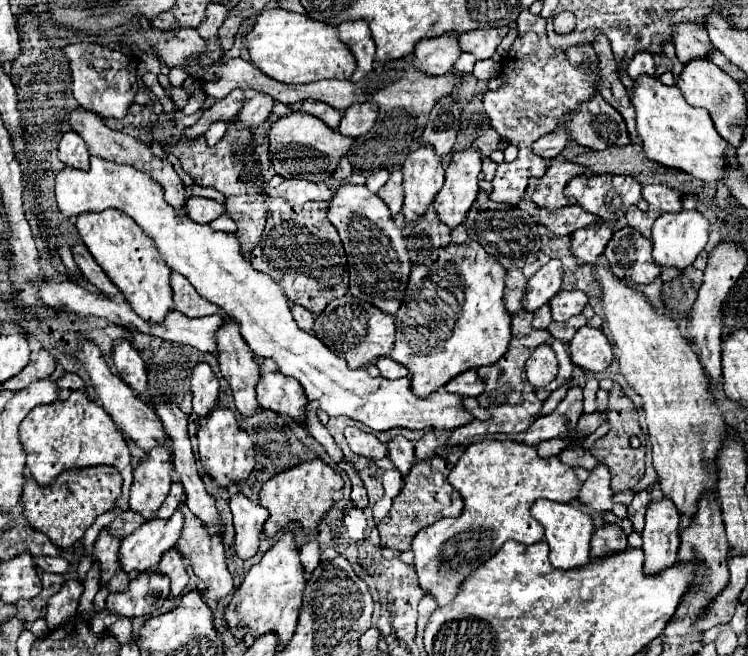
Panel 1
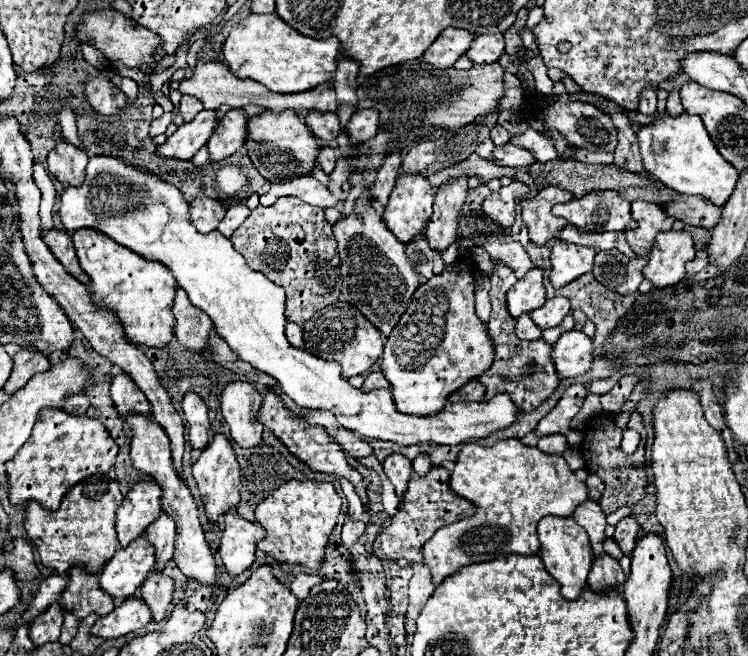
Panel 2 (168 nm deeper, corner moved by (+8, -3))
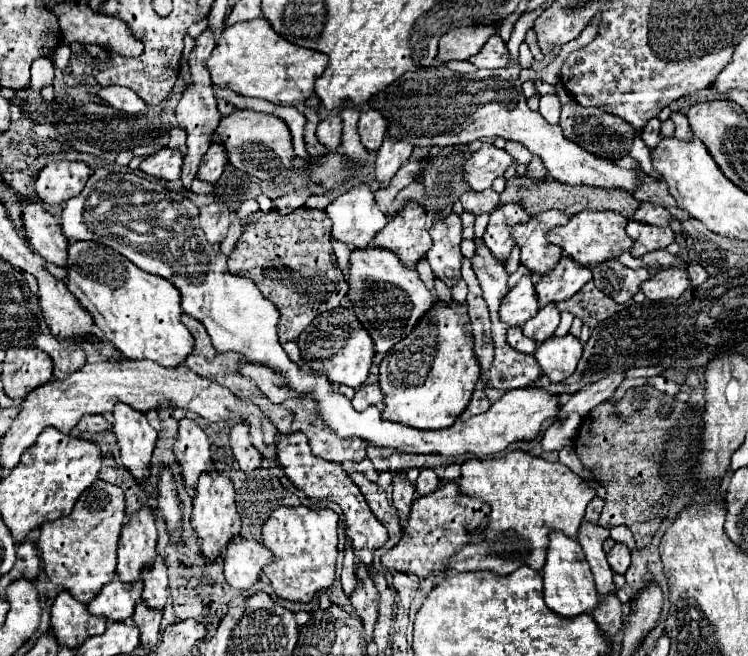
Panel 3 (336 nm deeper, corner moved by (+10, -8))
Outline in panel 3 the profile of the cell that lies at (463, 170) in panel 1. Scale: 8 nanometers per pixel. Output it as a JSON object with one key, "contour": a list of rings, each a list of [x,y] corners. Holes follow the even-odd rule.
{"contour":[[[450,214],[444,220],[438,220],[432,230],[432,248],[426,254],[426,260],[430,262],[430,268],[436,278],[440,278],[450,288],[458,284],[460,280],[460,268],[462,268],[462,224],[458,214]]]}

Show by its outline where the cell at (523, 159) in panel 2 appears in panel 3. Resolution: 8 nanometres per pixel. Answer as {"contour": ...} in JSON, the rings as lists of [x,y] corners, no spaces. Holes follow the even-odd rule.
{"contour":[[[490,142],[482,144],[482,148],[478,152],[474,152],[462,168],[468,190],[482,192],[482,190],[490,188],[492,182],[496,180],[496,176],[504,174],[506,168],[512,164],[512,160],[514,158],[508,152],[496,148],[494,144],[490,144]]]}

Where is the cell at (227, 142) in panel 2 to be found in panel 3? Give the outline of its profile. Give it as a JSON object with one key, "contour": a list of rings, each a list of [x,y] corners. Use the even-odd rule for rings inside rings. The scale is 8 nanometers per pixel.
{"contour":[[[212,144],[208,148],[208,152],[204,154],[202,162],[200,162],[198,178],[204,180],[204,182],[210,182],[210,184],[216,184],[218,178],[222,176],[222,172],[224,172],[226,164],[228,164],[228,158],[226,158],[226,152],[224,152],[224,146]]]}

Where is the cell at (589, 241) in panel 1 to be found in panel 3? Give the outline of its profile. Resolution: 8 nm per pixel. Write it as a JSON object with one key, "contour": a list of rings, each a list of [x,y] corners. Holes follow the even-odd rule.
{"contour":[[[562,258],[554,270],[540,278],[536,284],[536,298],[540,308],[546,304],[556,304],[562,300],[570,300],[586,282],[592,280],[590,268],[574,264],[570,258]]]}

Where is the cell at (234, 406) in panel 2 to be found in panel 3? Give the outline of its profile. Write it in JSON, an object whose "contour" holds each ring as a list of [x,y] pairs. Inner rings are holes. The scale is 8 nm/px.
{"contour":[[[236,424],[230,432],[230,448],[234,452],[234,458],[240,464],[240,470],[244,472],[252,472],[256,468],[260,468],[262,464],[262,456],[260,452],[250,444],[248,440],[248,426],[246,424]]]}

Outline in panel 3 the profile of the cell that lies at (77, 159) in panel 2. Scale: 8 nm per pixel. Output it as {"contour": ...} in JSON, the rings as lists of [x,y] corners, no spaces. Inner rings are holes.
{"contour":[[[48,162],[40,172],[34,188],[36,196],[46,204],[62,204],[72,196],[78,196],[90,176],[90,168],[84,162]]]}

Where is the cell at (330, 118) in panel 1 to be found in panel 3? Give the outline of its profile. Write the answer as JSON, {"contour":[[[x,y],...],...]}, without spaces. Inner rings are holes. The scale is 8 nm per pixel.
{"contour":[[[330,114],[326,120],[318,124],[316,136],[328,150],[336,150],[340,146],[340,136],[342,136],[342,118]]]}

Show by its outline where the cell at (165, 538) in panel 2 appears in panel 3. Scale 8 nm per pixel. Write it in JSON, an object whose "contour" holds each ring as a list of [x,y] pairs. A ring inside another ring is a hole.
{"contour":[[[160,556],[156,558],[154,568],[142,572],[142,580],[144,580],[144,594],[142,594],[144,604],[150,604],[152,610],[164,610],[170,590],[168,590],[166,564]]]}

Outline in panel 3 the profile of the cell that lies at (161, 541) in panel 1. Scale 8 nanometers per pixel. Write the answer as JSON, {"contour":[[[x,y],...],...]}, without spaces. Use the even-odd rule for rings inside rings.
{"contour":[[[114,578],[88,604],[88,612],[92,616],[100,616],[100,618],[106,618],[112,622],[126,622],[132,616],[134,606],[138,604],[140,598],[142,598],[142,582],[140,580],[134,584],[124,584]]]}

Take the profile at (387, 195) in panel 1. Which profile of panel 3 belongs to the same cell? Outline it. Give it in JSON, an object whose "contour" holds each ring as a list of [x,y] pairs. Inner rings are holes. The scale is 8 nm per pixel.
{"contour":[[[386,136],[376,158],[376,178],[382,184],[382,188],[386,188],[394,172],[408,162],[410,154],[412,154],[410,142],[398,142],[392,136]]]}

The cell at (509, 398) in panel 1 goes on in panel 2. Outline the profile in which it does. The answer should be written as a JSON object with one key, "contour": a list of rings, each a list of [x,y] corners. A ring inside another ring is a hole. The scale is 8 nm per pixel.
{"contour":[[[494,261],[496,263],[496,271],[492,273],[490,277],[490,283],[492,283],[492,289],[490,289],[490,301],[492,301],[492,313],[490,313],[490,321],[488,321],[488,333],[490,337],[494,339],[494,345],[496,345],[496,357],[494,357],[494,363],[492,367],[478,377],[478,381],[486,387],[486,395],[484,395],[484,401],[490,401],[496,393],[508,393],[514,401],[514,405],[520,409],[520,413],[530,413],[534,411],[542,401],[546,401],[558,387],[558,375],[556,375],[556,369],[554,369],[554,363],[550,359],[550,351],[552,347],[544,341],[544,339],[536,339],[536,341],[522,341],[522,339],[516,339],[516,333],[514,333],[514,325],[516,325],[516,319],[508,313],[508,307],[506,307],[506,291],[518,281],[512,273],[510,267],[504,267],[500,261]],[[538,357],[546,357],[544,363],[538,361]],[[528,361],[538,361],[538,369],[534,375],[528,375],[526,373],[526,365]]]}

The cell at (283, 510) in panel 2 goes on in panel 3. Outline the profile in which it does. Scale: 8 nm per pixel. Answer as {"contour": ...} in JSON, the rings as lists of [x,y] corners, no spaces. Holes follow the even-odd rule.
{"contour":[[[276,508],[262,528],[262,544],[274,554],[274,562],[264,568],[278,598],[290,602],[312,602],[318,592],[334,584],[338,558],[338,514],[332,510],[312,508]]]}

